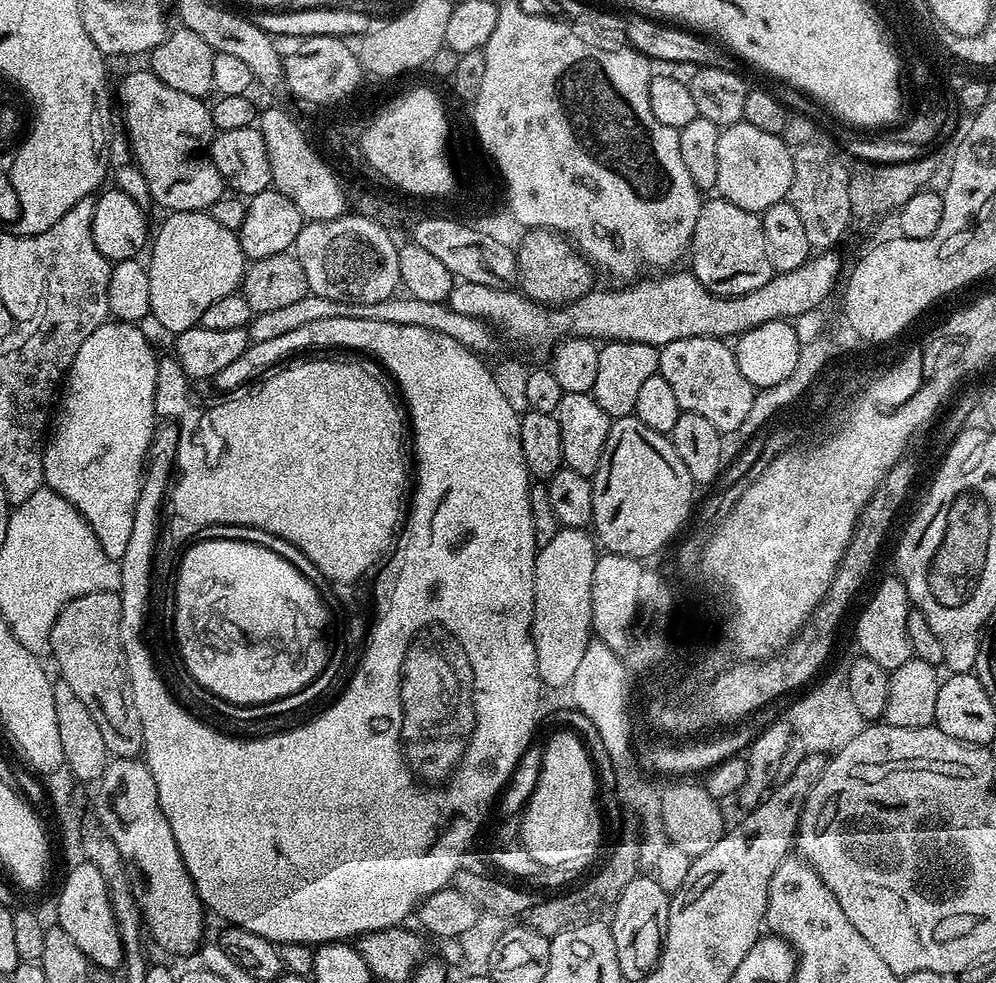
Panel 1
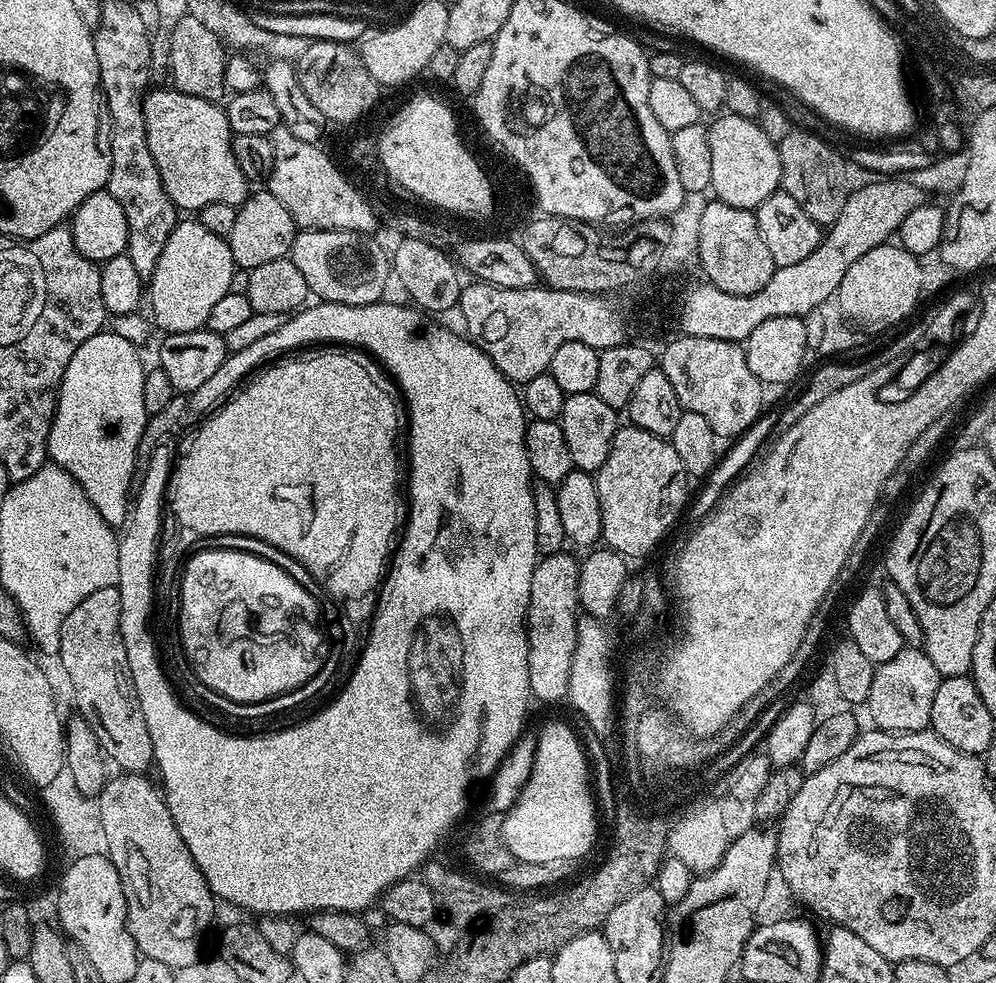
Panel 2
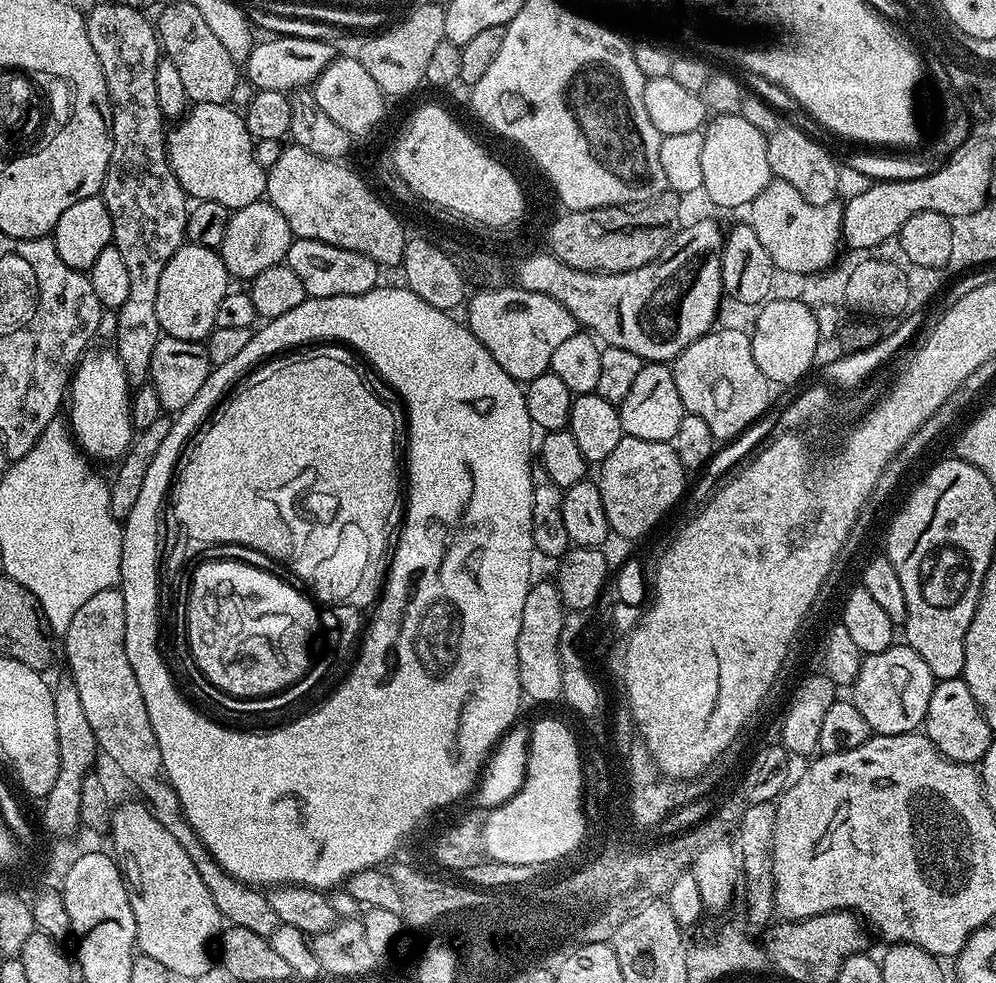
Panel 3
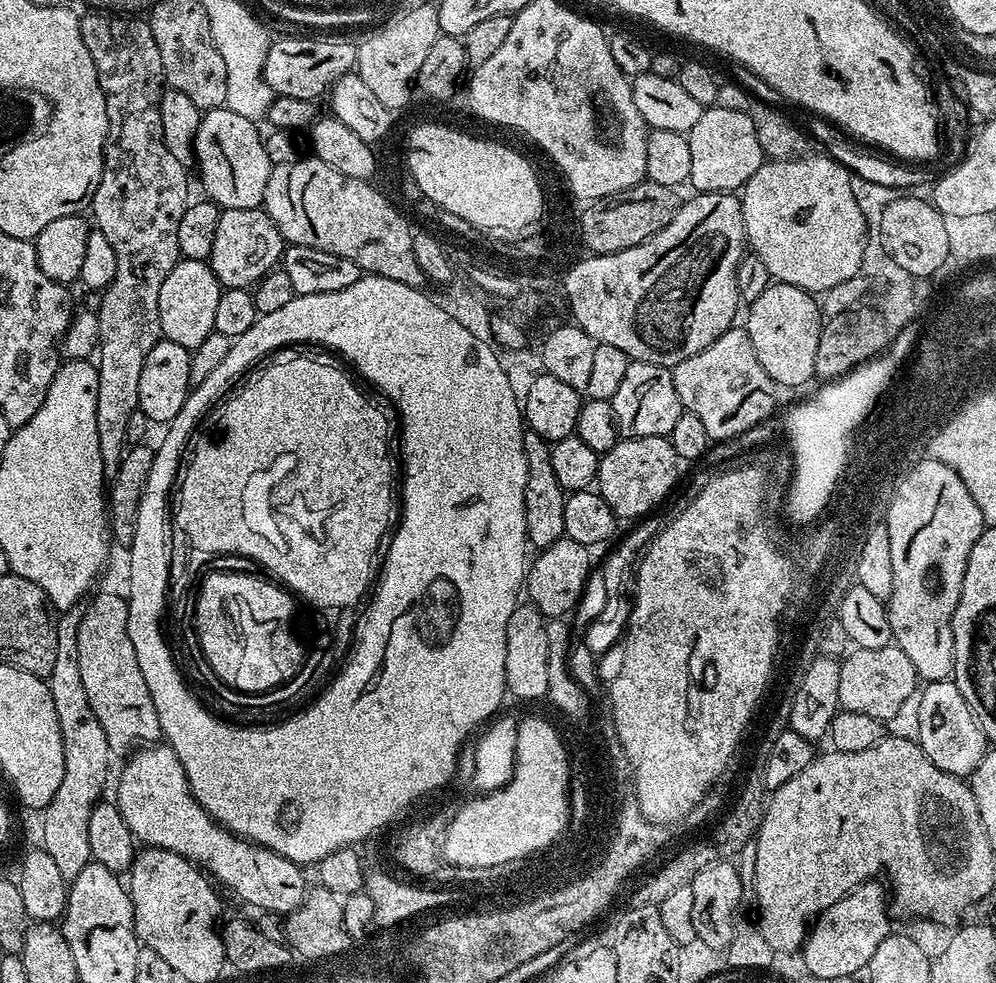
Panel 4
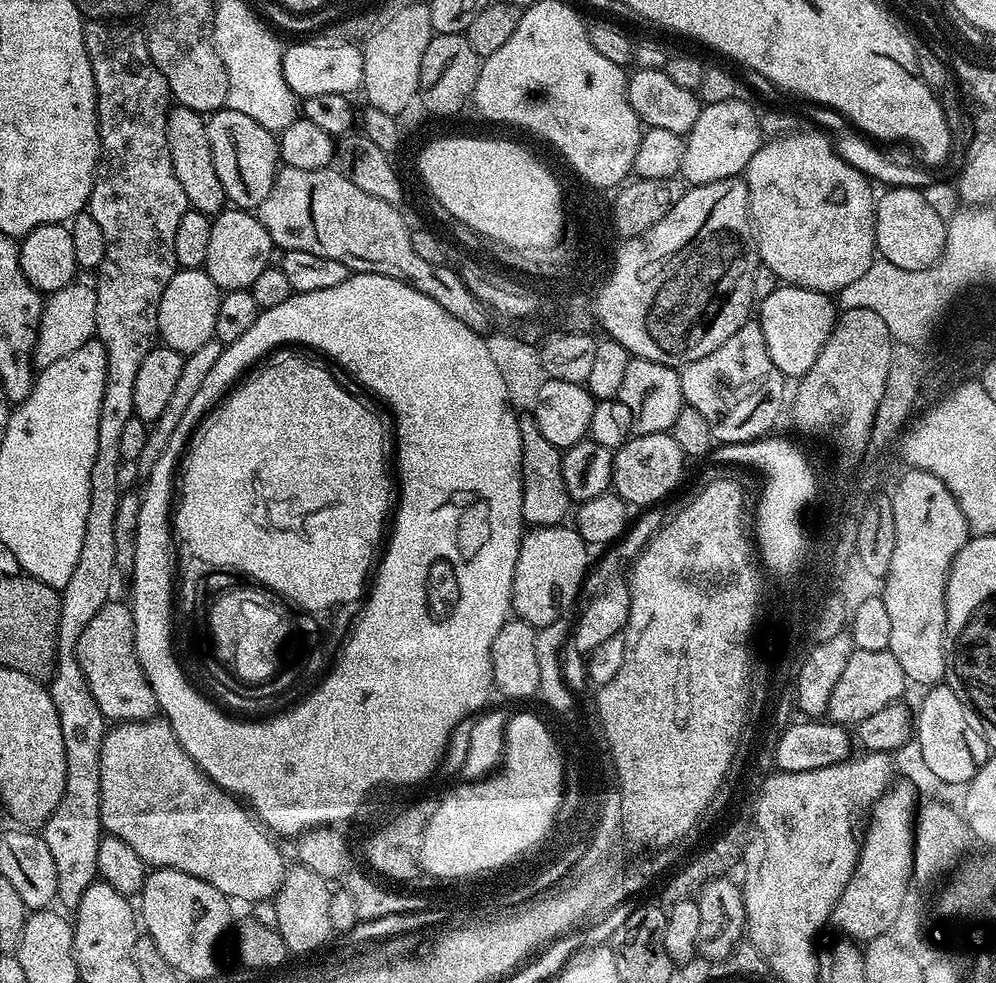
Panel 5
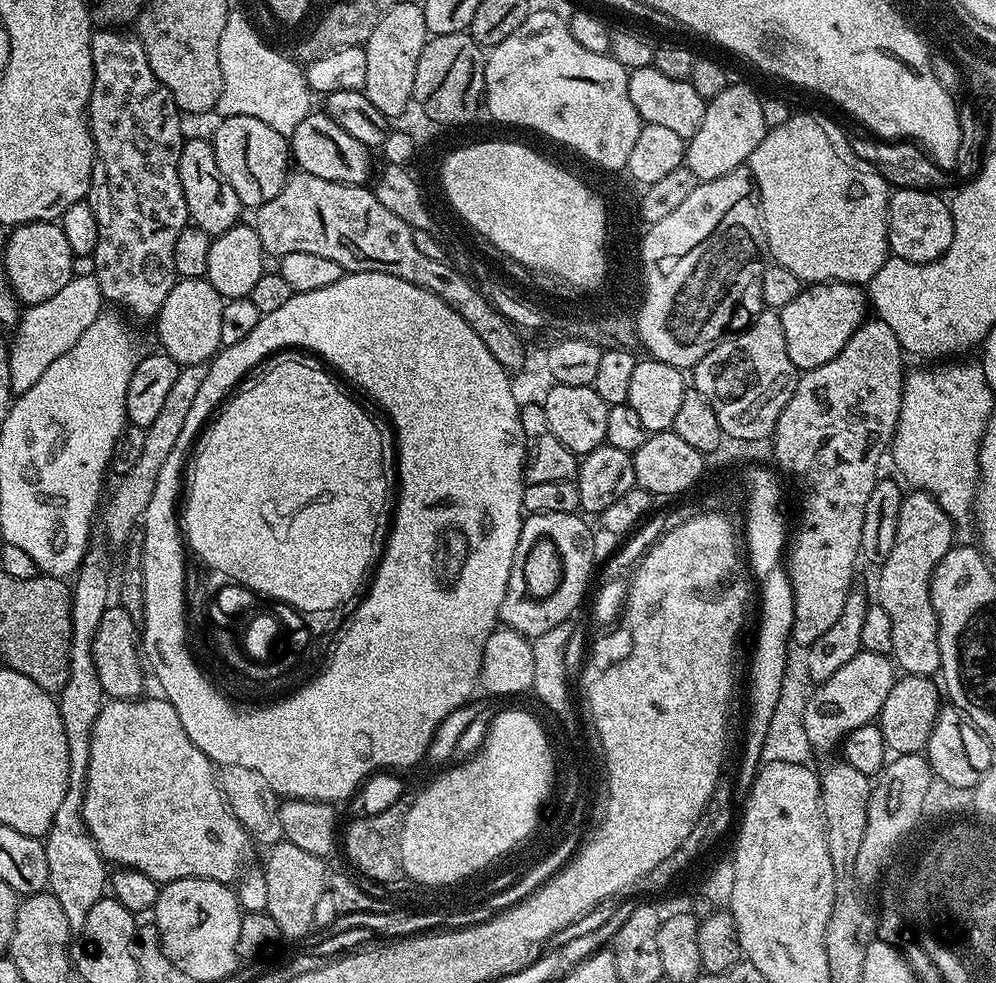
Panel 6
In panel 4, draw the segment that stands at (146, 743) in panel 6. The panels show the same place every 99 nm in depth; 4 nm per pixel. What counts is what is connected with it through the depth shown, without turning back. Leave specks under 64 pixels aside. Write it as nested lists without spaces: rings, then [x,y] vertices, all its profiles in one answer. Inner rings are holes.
[[[157,742],[151,746],[141,747],[133,751],[127,760],[128,765],[121,770],[120,781],[116,784],[114,803],[122,818],[126,818],[126,826],[130,826],[133,836],[141,845],[170,850],[186,858],[191,864],[207,873],[217,885],[225,884],[238,899],[245,900],[250,907],[260,912],[287,914],[302,906],[305,896],[310,891],[310,884],[304,881],[305,869],[301,865],[290,862],[286,857],[263,848],[261,844],[253,844],[251,840],[235,836],[234,833],[217,824],[212,815],[192,797],[182,762],[167,743]]]

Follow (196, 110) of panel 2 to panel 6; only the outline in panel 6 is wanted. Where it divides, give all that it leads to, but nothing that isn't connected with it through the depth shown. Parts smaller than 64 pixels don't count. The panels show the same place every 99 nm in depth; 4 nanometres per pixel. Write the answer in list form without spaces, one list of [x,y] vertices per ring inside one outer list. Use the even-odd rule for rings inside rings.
[[[225,116],[219,122],[216,133],[210,136],[218,170],[226,174],[226,182],[234,186],[234,194],[238,194],[245,209],[261,208],[282,190],[290,175],[289,137],[278,134],[278,130],[266,126],[266,122],[258,122],[258,118]]]

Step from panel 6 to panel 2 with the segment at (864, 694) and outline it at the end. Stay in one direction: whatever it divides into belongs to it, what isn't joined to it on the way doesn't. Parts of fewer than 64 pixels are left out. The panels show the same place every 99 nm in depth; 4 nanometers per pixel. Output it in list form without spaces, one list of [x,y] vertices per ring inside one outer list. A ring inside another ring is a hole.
[[[905,646],[888,662],[877,664],[866,705],[876,723],[873,725],[882,732],[925,731],[932,723],[930,709],[934,707],[934,694],[938,694],[941,679],[938,670],[934,670],[934,662],[916,646]]]

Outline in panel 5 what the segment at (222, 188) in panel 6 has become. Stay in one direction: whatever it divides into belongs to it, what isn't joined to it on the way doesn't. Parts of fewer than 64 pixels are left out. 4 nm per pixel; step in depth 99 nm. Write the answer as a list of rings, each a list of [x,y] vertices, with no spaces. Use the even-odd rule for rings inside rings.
[[[173,107],[168,114],[168,149],[170,162],[174,166],[174,178],[178,178],[179,184],[182,185],[189,205],[195,211],[204,212],[209,218],[215,217],[217,212],[224,211],[226,197],[222,190],[222,182],[218,178],[218,170],[214,170],[205,117],[189,108]]]

